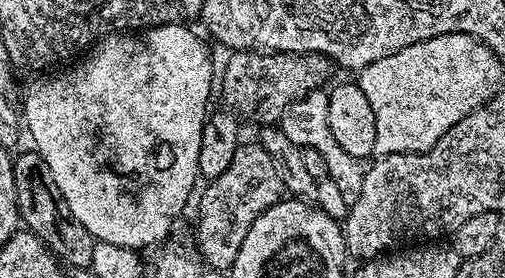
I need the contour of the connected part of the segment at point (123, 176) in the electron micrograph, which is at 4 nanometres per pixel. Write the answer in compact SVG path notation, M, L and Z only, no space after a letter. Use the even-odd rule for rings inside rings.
M181 22L164 23L143 30L141 33L119 33L106 35L99 39L77 60L75 67L66 67L59 75L50 75L39 83L34 83L26 91L26 100L20 103L20 115L24 127L30 130L33 150L44 157L44 165L52 169L49 182L63 203L88 229L88 233L97 242L116 245L117 247L133 247L143 249L158 243L174 227L174 218L186 207L190 194L194 191L194 182L199 182L198 158L200 157L200 133L206 124L208 108L206 102L210 99L210 90L216 87L216 67L210 60L210 51L206 43L194 31L181 27Z

